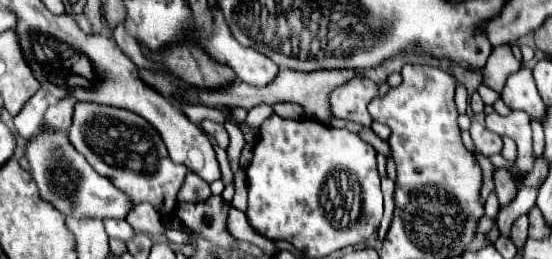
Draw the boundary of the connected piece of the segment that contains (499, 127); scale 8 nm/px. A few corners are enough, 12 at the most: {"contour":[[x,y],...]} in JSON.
{"contour":[[514,110],[486,116],[486,128],[518,146],[516,166],[526,176],[534,166],[530,118]]}

